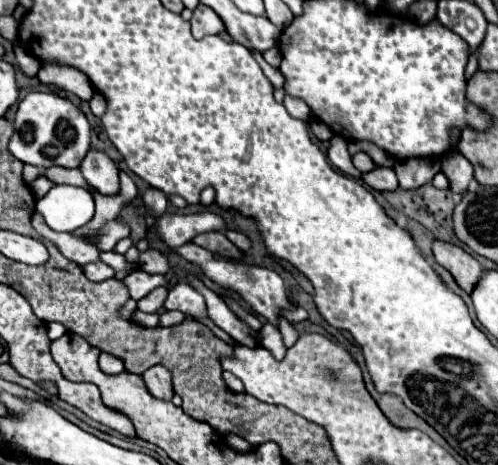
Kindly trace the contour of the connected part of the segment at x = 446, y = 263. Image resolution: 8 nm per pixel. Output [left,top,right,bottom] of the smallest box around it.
[432,239,482,291]

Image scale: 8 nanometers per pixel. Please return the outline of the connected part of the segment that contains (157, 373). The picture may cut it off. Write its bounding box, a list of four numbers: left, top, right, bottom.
[144,365,174,401]

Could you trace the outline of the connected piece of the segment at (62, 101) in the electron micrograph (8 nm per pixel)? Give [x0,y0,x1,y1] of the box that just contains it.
[8,91,90,169]

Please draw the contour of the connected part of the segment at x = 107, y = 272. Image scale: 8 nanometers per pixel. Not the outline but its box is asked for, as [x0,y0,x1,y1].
[82,261,114,281]

